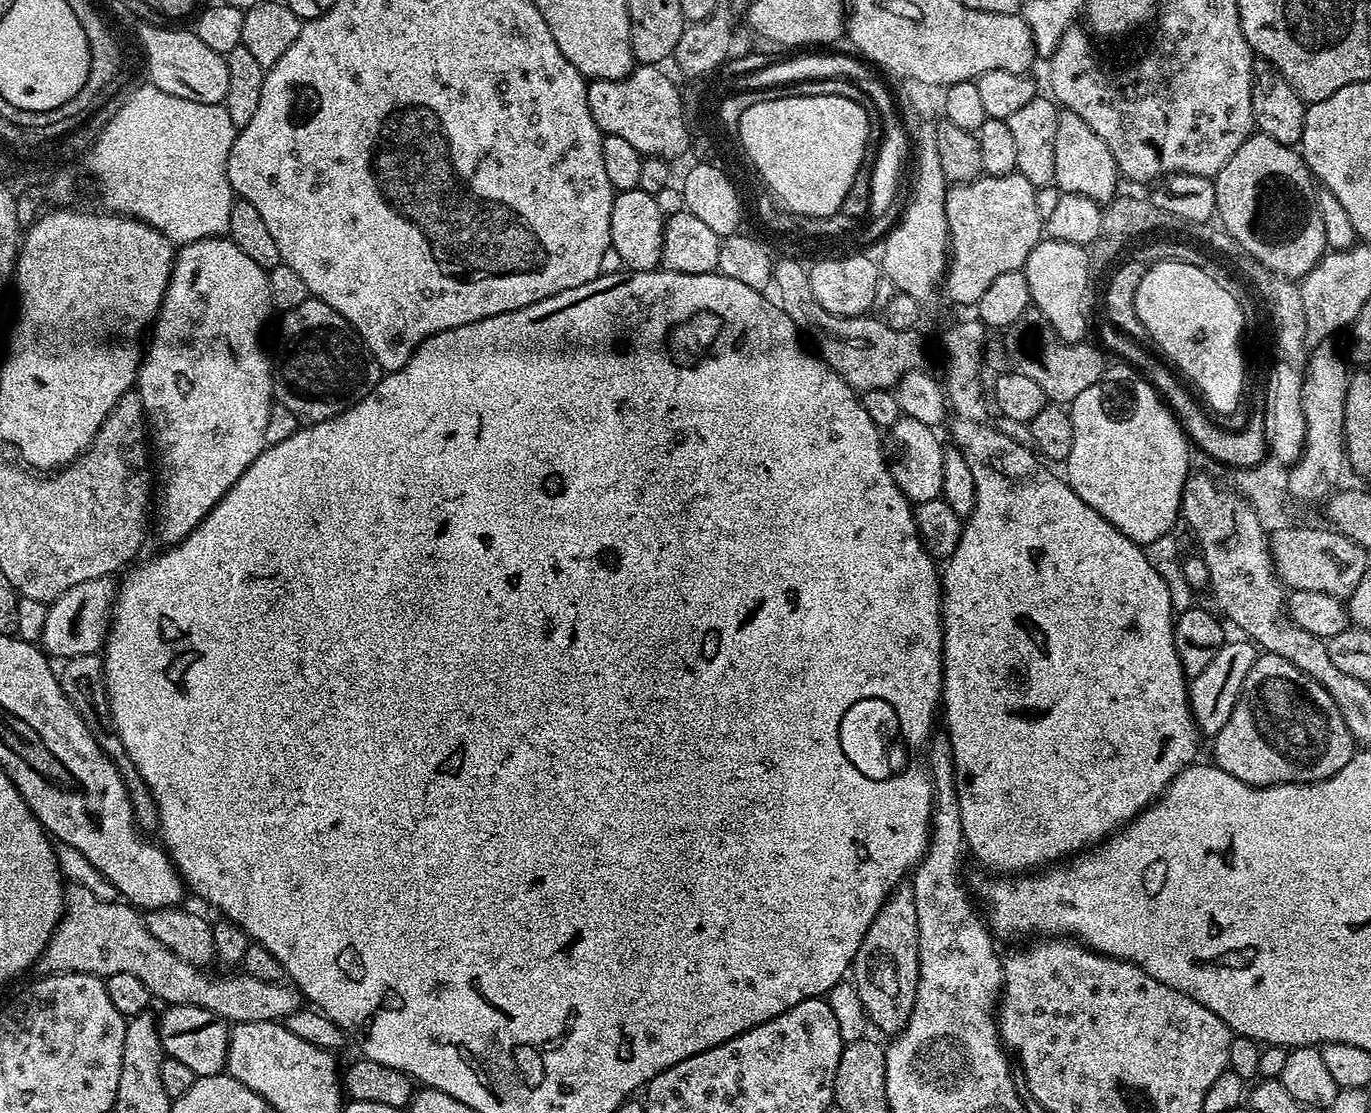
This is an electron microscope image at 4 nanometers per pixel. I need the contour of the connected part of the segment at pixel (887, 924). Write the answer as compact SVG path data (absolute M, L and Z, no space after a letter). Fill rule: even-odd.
M904 882L889 891L884 905L878 910L858 954L852 960L851 979L862 998L864 1013L871 1027L880 1032L900 1032L910 1018L916 1001L920 981L918 966L918 910L914 910L914 894L911 883Z

